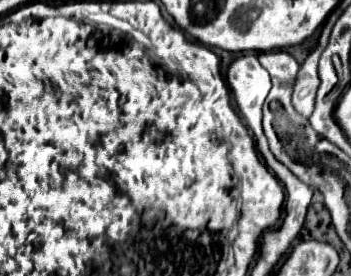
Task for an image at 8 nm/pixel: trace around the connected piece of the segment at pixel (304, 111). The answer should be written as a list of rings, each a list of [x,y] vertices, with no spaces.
[[[301,67],[295,81],[295,89],[293,89],[293,105],[305,117],[313,113],[317,87],[319,87],[317,67]]]

